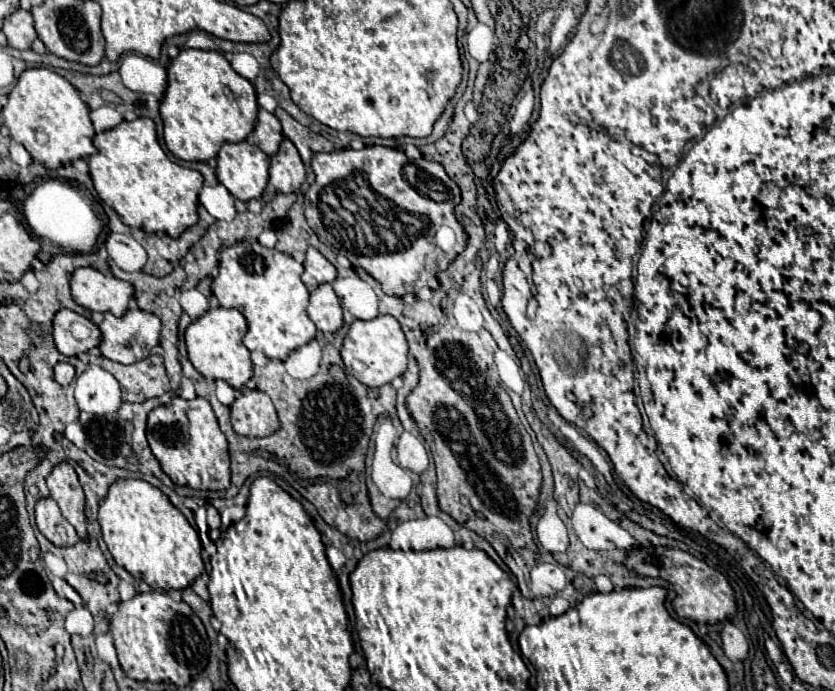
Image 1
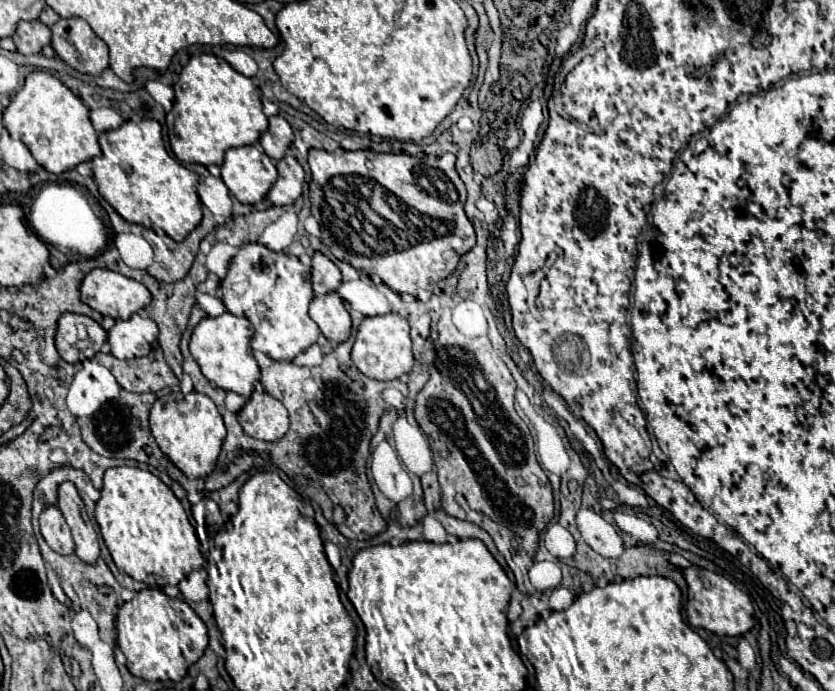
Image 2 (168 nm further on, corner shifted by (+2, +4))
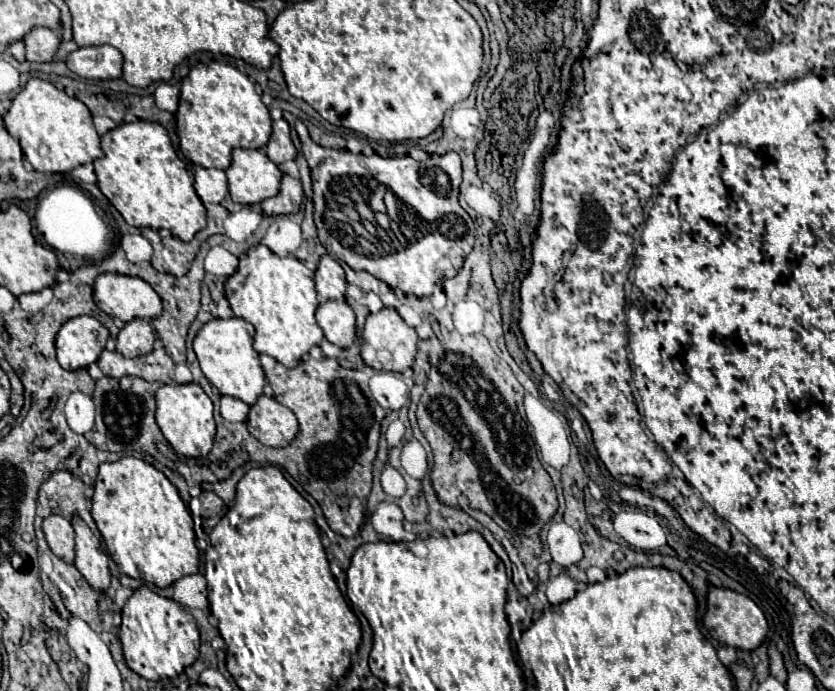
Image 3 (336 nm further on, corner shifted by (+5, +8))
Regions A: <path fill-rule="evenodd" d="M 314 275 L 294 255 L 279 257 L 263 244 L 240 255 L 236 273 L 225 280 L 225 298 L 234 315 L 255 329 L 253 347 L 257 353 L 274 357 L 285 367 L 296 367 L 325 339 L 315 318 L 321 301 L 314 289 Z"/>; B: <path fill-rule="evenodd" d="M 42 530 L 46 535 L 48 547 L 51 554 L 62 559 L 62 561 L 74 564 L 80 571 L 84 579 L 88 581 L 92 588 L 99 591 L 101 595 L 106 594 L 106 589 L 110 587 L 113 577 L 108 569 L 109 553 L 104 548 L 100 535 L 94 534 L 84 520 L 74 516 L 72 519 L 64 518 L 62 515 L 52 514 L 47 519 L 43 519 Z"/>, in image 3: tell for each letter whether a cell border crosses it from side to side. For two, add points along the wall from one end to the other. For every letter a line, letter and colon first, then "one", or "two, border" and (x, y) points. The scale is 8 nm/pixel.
A: one
B: two, border (69, 519), (75, 535), (73, 563)

